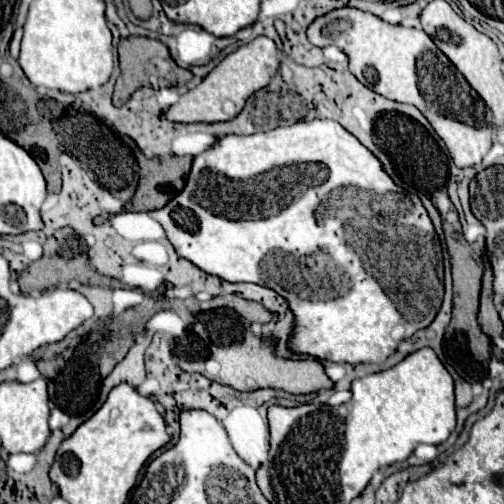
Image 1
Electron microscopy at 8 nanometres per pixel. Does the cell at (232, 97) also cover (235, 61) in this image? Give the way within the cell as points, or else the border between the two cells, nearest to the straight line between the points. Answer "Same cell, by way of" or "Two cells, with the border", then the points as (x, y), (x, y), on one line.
Same cell, by way of (229, 78)

